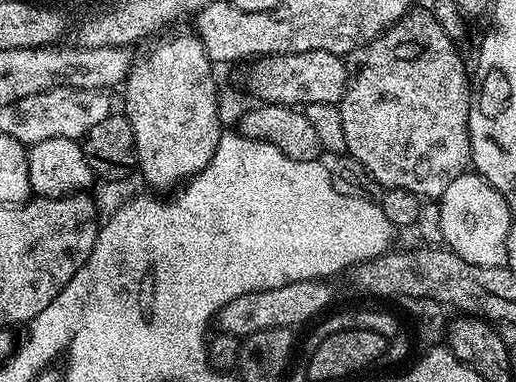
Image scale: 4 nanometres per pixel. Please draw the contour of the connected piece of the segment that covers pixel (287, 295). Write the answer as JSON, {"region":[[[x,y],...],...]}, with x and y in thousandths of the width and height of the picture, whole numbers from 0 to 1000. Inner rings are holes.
{"region":[[[603,728],[583,738],[547,743],[547,754],[523,754],[508,764],[484,764],[477,775],[461,775],[461,785],[450,785],[446,796],[438,796],[426,809],[426,819],[415,835],[417,851],[426,851],[424,861],[432,872],[450,874],[455,885],[467,890],[475,887],[483,874],[508,869],[512,861],[576,859],[574,853],[585,851],[587,843],[601,840],[610,822],[620,827],[636,812],[632,806],[643,791],[643,759],[636,746],[634,736]]]}

